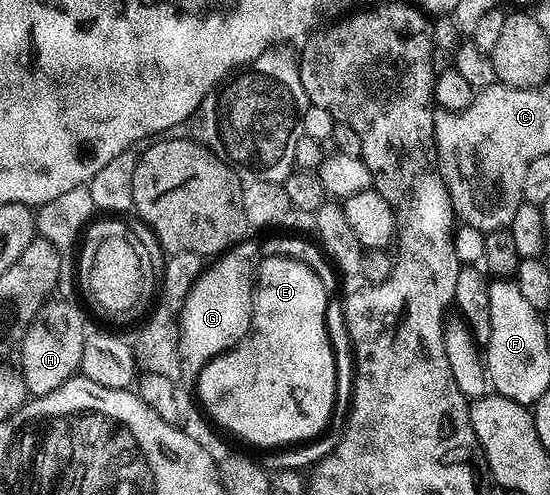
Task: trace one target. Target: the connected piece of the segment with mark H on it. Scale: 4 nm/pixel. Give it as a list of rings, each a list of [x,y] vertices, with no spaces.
[[[57,300],[46,301],[27,327],[19,346],[21,352],[19,372],[25,380],[26,390],[33,397],[42,397],[55,391],[55,387],[67,383],[67,379],[78,376],[81,368],[87,322],[79,306],[72,305],[69,301]]]

